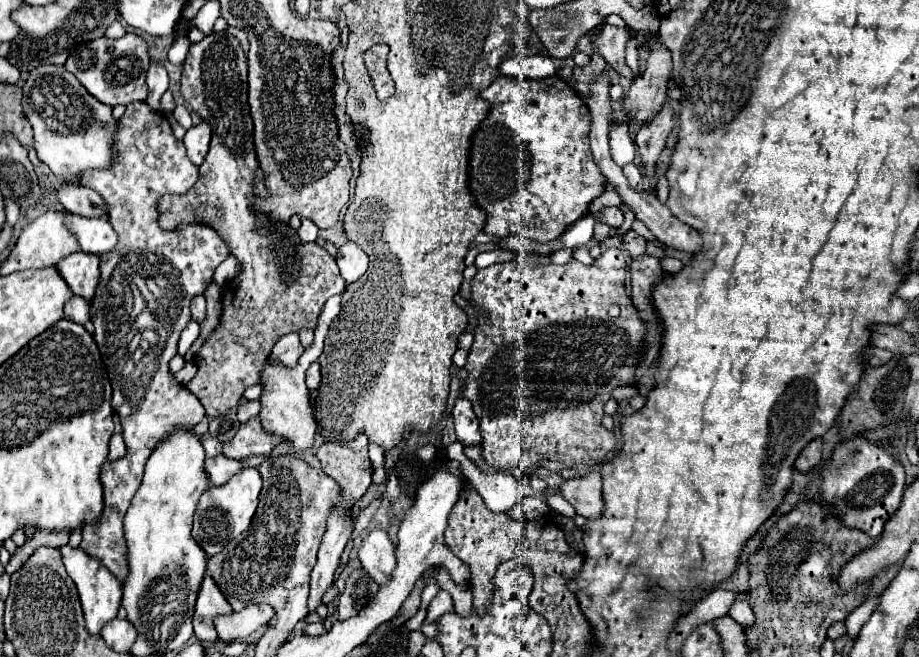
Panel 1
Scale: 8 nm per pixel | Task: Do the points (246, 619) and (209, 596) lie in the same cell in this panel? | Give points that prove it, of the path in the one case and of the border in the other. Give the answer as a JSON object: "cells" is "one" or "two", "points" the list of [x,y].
{"cells":"two","points":[[220,641],[214,623],[216,622],[216,619],[218,617],[221,617],[225,614],[232,614],[234,611]]}

